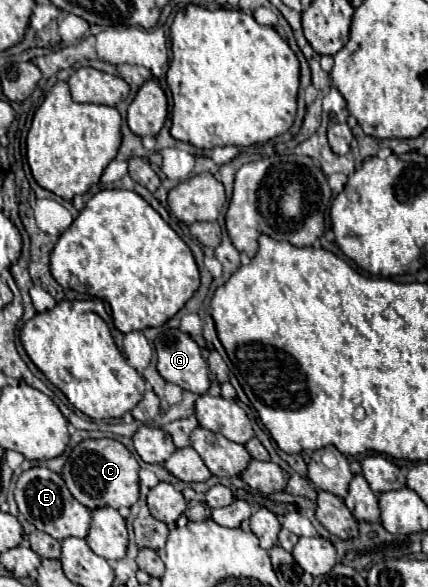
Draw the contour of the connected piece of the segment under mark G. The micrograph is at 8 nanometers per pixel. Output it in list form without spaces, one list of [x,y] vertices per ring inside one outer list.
[[[164,329],[154,341],[158,373],[186,391],[204,395],[210,387],[208,365],[198,343],[180,329]]]

